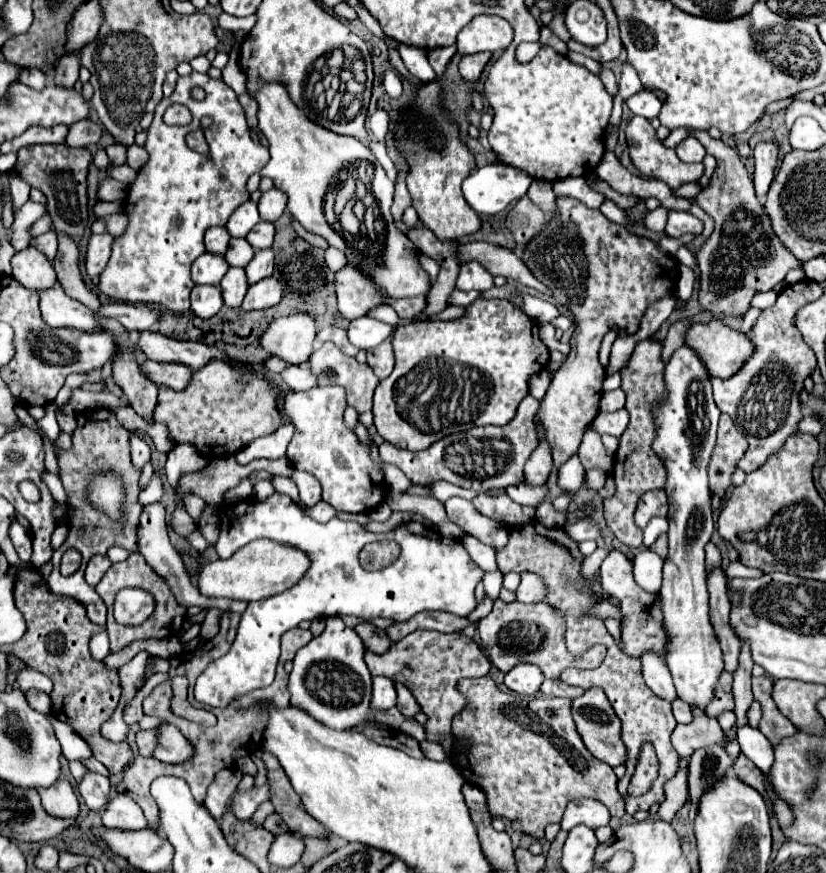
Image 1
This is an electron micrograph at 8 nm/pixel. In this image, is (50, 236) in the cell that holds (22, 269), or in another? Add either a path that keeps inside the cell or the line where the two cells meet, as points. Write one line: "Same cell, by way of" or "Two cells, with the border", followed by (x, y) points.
Two cells, with the border (30, 246), (36, 247), (39, 251), (41, 251), (41, 253), (44, 253), (49, 258), (49, 261), (52, 262)

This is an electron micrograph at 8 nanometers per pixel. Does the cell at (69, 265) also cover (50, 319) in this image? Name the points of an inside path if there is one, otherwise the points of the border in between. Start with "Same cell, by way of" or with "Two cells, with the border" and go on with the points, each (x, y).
Two cells, with the border (58, 282), (71, 299), (79, 301), (79, 303), (82, 303), (97, 314)

